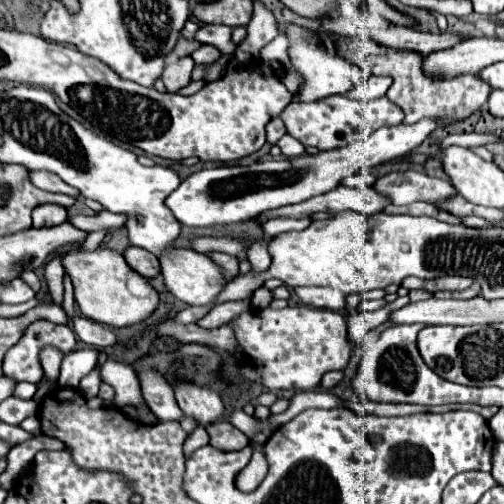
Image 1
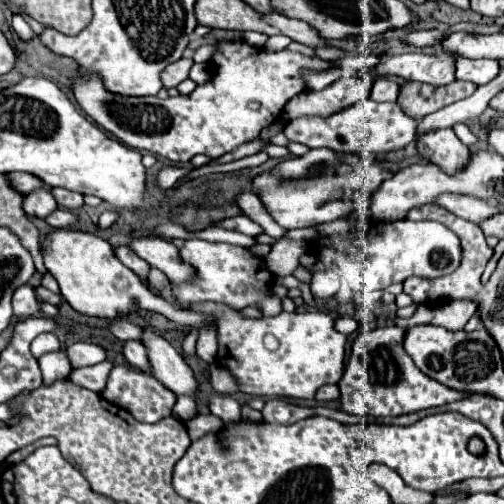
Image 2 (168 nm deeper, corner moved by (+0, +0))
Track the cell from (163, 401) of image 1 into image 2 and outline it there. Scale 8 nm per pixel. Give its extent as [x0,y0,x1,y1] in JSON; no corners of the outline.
[124,342,152,374]

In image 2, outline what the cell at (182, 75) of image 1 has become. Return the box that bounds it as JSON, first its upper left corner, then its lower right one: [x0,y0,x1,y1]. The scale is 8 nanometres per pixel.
[160,58,194,88]

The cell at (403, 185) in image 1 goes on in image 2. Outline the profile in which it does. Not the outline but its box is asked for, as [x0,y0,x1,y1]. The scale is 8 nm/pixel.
[434,194,498,224]

